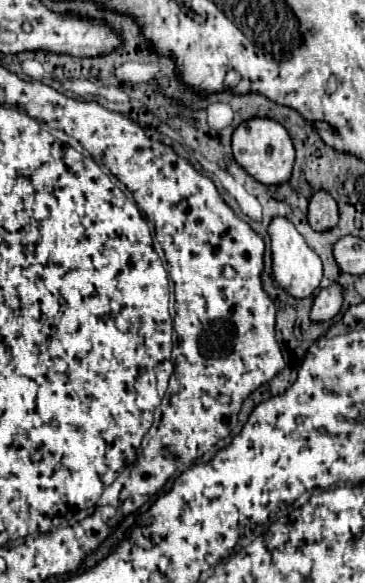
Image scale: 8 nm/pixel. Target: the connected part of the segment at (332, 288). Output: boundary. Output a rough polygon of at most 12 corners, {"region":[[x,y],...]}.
{"region":[[341,285],[321,289],[311,321],[333,319],[343,303]]}

